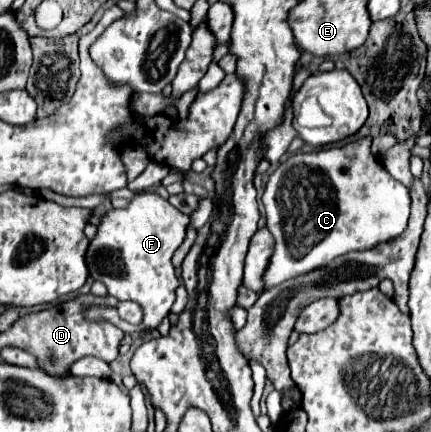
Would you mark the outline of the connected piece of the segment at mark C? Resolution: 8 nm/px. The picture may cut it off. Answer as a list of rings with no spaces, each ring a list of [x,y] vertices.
[[[362,138],[342,148],[320,148],[314,152],[294,154],[286,162],[278,164],[262,196],[268,216],[266,226],[276,240],[270,266],[264,274],[266,288],[282,284],[284,280],[300,274],[308,274],[346,252],[374,248],[376,244],[392,240],[404,232],[410,216],[408,188],[394,180],[388,170],[370,154],[370,142],[372,140]]]

